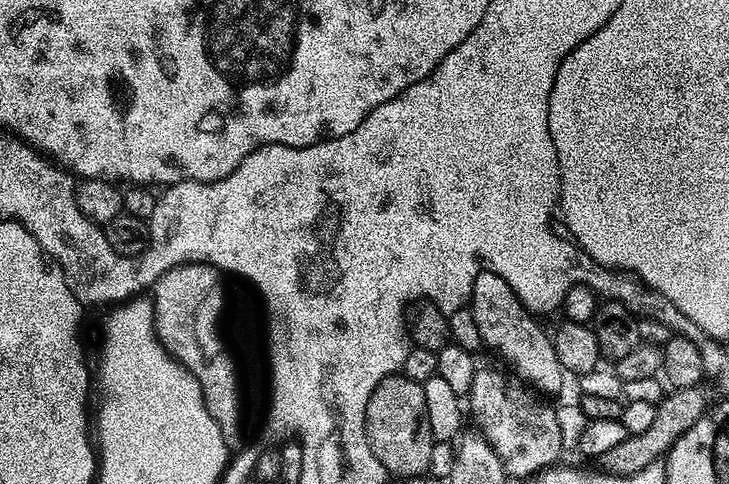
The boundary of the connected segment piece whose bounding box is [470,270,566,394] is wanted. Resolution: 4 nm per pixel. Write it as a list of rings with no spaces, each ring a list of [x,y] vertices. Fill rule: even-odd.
[[[481,270],[472,283],[470,307],[484,348],[487,351],[497,352],[509,364],[507,367],[525,385],[531,386],[540,394],[563,390],[566,373],[558,362],[558,354],[554,354],[551,335],[540,329],[540,324],[536,321],[539,319],[524,307],[518,294],[510,290],[506,278]]]

